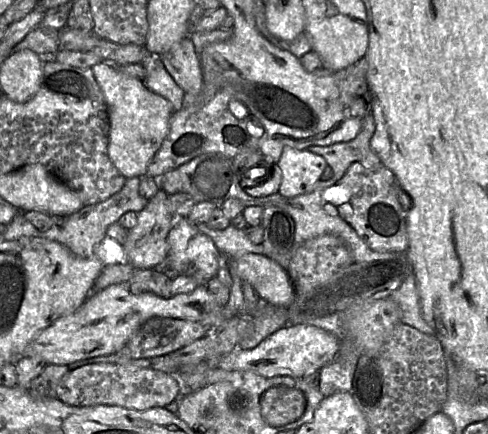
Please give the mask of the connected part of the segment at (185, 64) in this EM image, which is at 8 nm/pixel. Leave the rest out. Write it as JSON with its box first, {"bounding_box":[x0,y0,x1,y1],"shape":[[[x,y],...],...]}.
{"bounding_box":[160,36,202,94],"shape":[[[189,36],[162,53],[160,57],[167,72],[185,93],[197,94],[202,90],[202,65]]]}

